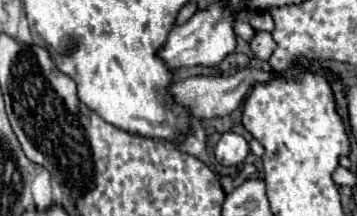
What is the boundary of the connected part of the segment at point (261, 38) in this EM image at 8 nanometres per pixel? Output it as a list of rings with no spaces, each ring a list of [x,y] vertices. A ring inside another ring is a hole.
[[[257,31],[253,35],[253,39],[249,41],[249,45],[251,45],[251,51],[255,53],[255,57],[259,57],[263,61],[267,61],[273,55],[275,47],[277,47],[277,43],[271,37],[271,33],[267,33],[267,31]]]

